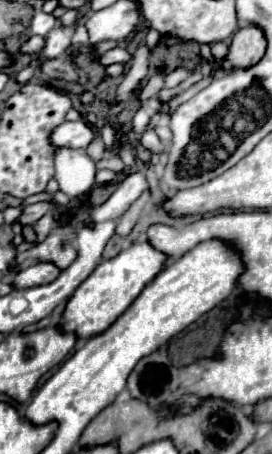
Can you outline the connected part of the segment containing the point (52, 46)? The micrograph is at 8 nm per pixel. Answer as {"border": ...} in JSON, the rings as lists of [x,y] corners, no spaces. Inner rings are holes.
{"border":[[[54,26],[48,34],[46,34],[46,40],[44,40],[44,46],[42,50],[38,52],[40,58],[58,58],[58,56],[64,56],[66,50],[70,48],[70,34],[66,28],[62,26]]]}

